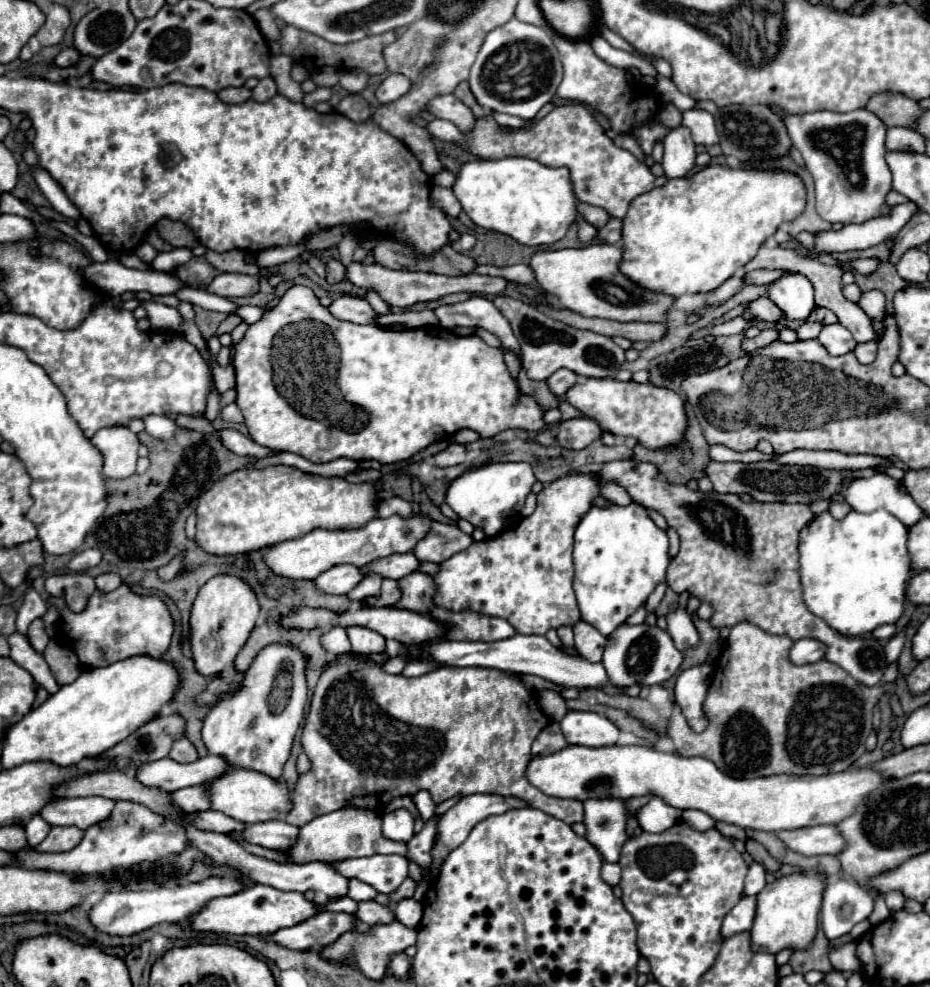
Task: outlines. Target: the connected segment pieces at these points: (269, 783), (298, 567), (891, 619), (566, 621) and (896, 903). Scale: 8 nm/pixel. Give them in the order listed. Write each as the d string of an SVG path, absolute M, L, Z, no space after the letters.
M227 769L217 779L203 783L203 789L211 801L213 811L221 811L241 823L269 821L275 819L279 813L287 813L291 809L291 795L285 783L251 769Z
M397 515L389 519L375 517L361 529L349 529L349 531L327 531L327 529L313 529L311 533L289 539L277 545L271 545L263 549L263 563L271 567L271 571L279 577L287 579L315 579L321 571L333 567L333 565L365 565L373 559L381 559L393 553L409 553L419 539L425 537L429 531L429 517L423 515L411 515L409 519L401 519Z
M879 509L873 513L851 511L843 519L833 519L831 513L819 513L807 523L799 537L799 569L803 599L811 613L827 621L833 629L847 637L873 633L877 627L895 623L905 605L903 583L909 579L909 555L907 555L907 527L891 513Z
M589 473L555 479L537 495L537 509L529 517L523 517L515 527L501 531L495 537L473 541L467 551L443 561L439 571L431 575L435 581L435 595L431 603L435 607L443 607L445 611L475 611L479 615L507 619L517 633L525 635L545 635L549 629L557 629L561 625L573 627L581 621L573 591L573 533L581 517L591 509L591 501L597 497L597 491L599 481Z
M891 891L885 895L885 903L891 911L899 911L903 909L903 903L905 903L905 897L899 893L899 891Z

